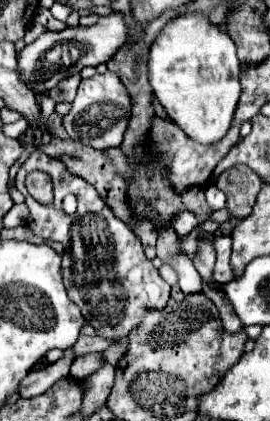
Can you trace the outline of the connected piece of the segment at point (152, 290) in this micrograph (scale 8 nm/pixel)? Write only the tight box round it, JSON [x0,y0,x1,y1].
[16,151,170,345]

